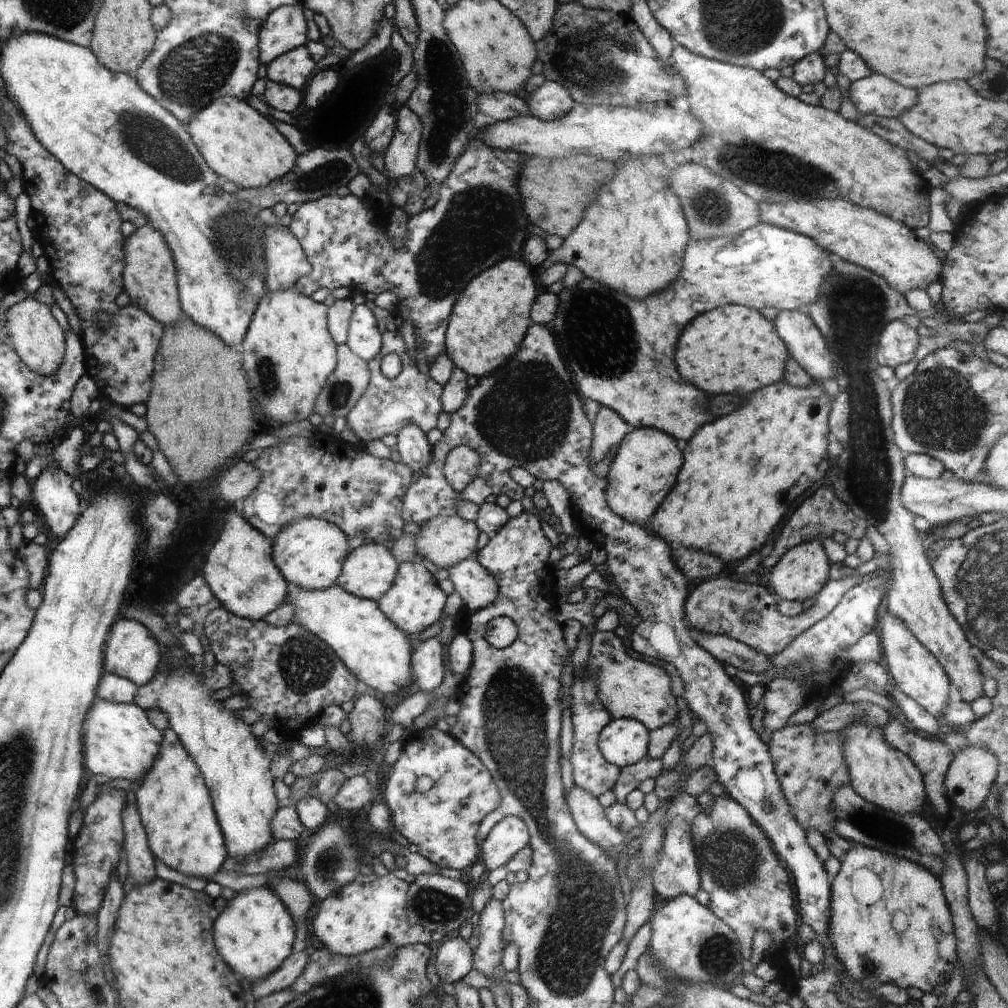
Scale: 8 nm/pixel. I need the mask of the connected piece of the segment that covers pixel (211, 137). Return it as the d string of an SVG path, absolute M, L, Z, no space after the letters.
M220 98L218 102L209 104L187 127L192 142L202 153L206 164L219 176L228 182L234 183L241 189L258 190L266 188L274 182L280 182L286 174L290 174L296 168L298 155L292 145L278 132L270 118L258 113L251 107L248 101L236 100L236 98Z

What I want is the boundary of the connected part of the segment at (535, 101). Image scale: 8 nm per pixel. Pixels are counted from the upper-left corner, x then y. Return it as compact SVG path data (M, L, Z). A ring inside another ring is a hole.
M546 79L544 83L531 92L527 104L530 113L543 121L562 118L575 106L575 100L562 84Z

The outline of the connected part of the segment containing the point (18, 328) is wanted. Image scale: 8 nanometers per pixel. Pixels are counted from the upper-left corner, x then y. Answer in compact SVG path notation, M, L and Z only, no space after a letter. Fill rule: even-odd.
M26 298L10 307L6 313L4 326L8 341L12 343L17 355L25 361L26 366L40 376L52 376L64 363L64 330L56 322L50 306Z

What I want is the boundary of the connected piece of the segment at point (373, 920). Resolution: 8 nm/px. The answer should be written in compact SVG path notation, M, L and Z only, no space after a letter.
M391 871L386 876L359 873L348 886L334 890L326 900L320 902L318 914L312 922L318 940L330 952L347 957L364 954L384 944L394 944L396 947L418 943L428 945L431 941L430 930L416 928L414 924L408 922L406 914L408 887L408 882L399 879Z

